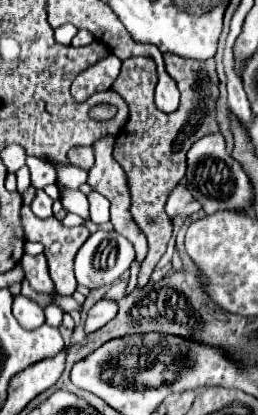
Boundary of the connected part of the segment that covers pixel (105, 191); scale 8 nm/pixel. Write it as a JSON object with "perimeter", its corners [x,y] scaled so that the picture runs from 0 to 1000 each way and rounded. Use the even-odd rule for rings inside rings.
{"perimeter":[[[419,325],[419,330],[403,330],[403,335],[364,340],[357,354],[368,371],[368,393],[349,412],[341,412],[341,441],[357,446],[364,460],[395,465],[395,470],[434,489],[434,504],[426,504],[426,508],[434,508],[434,528],[426,528],[426,537],[434,537],[442,557],[465,561],[465,566],[481,566],[481,571],[519,590],[519,600],[527,600],[527,610],[535,610],[527,619],[535,619],[535,629],[550,629],[550,624],[566,619],[574,590],[566,590],[566,571],[550,566],[550,557],[535,552],[535,542],[512,537],[512,528],[504,528],[504,508],[496,508],[496,499],[504,499],[504,470],[496,470],[496,451],[488,451],[488,417],[481,417],[481,407],[457,398],[457,388],[434,378],[442,345],[450,345],[450,330],[442,330],[442,325]]]}

